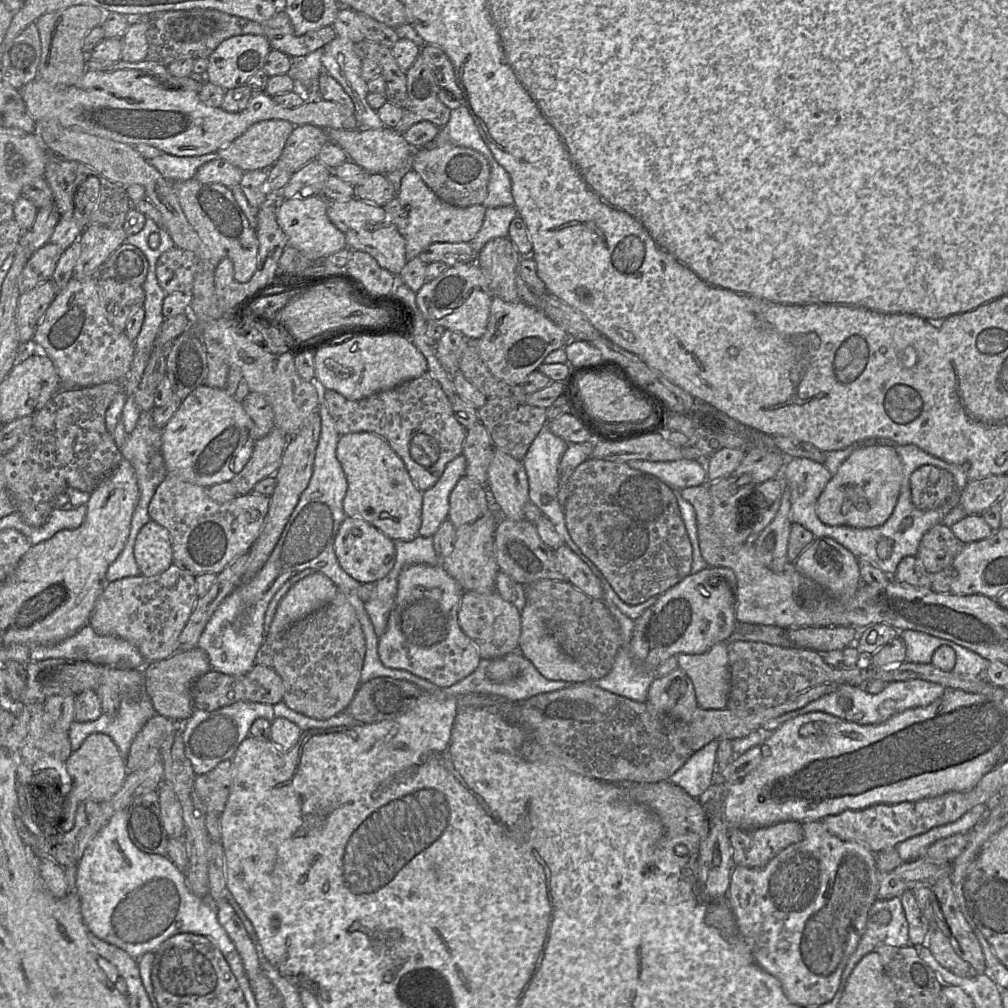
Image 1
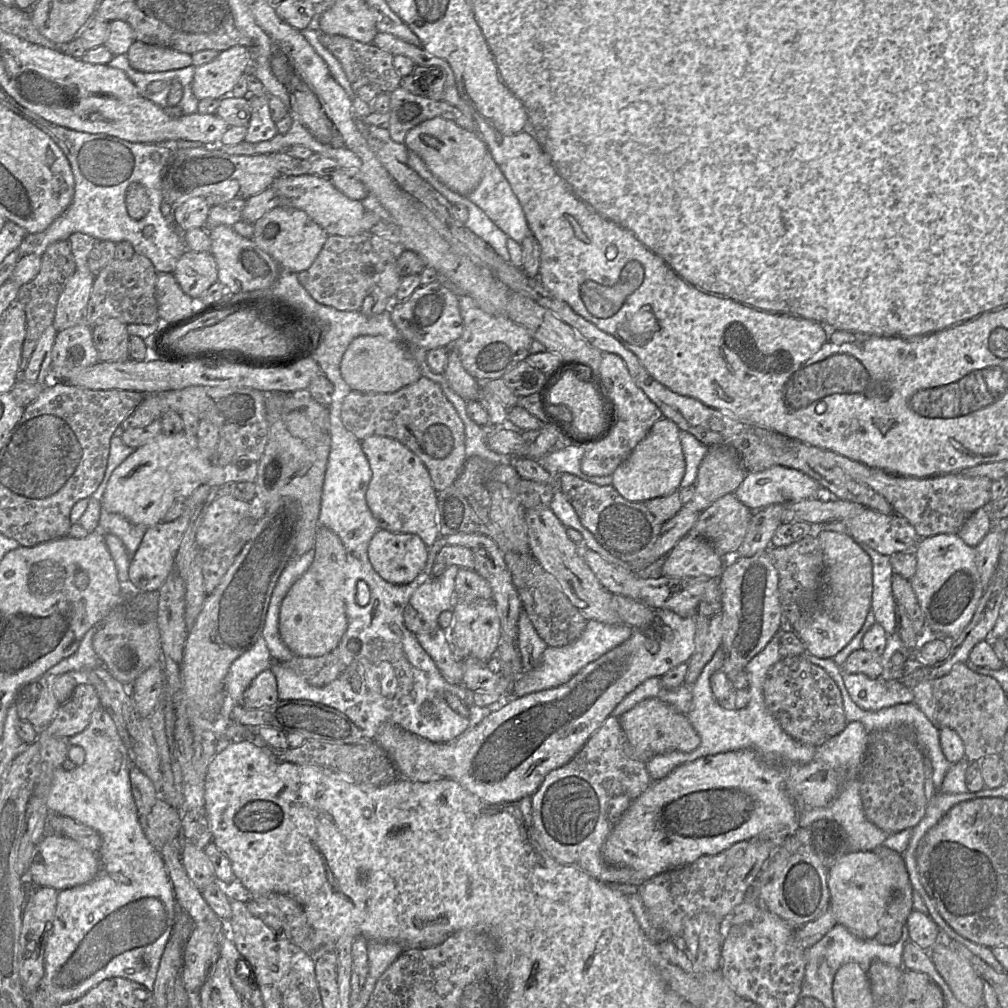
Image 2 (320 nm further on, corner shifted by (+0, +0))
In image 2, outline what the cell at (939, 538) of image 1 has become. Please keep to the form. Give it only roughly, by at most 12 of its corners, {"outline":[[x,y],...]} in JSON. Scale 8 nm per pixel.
{"outline":[[865,508],[846,532],[880,554],[913,551],[920,537],[898,514]]}

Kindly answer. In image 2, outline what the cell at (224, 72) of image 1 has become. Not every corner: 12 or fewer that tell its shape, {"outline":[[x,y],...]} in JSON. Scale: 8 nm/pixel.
{"outline":[[247,47],[219,52],[196,66],[192,92],[200,101],[231,94],[252,66]]}

